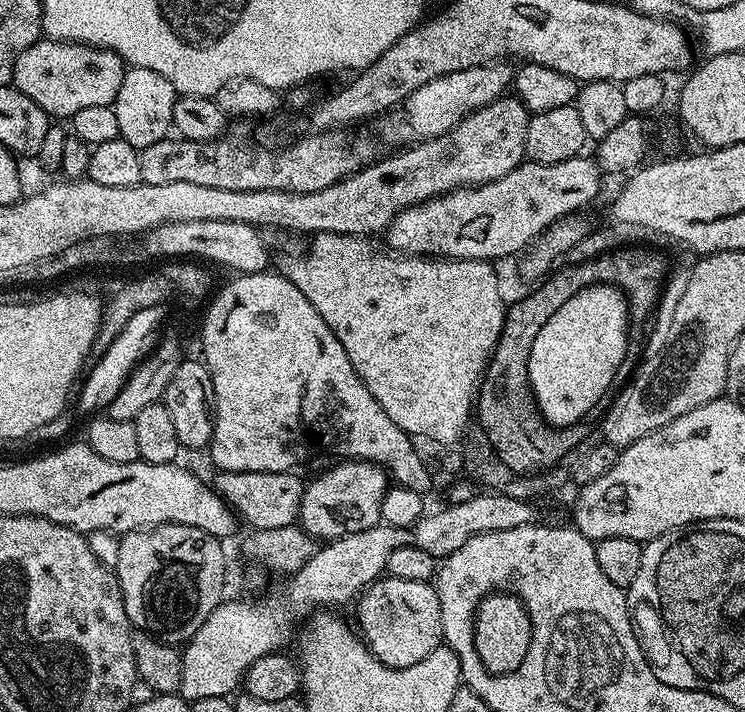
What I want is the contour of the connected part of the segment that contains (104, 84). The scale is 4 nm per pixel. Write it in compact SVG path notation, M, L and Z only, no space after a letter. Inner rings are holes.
M41 38L17 58L12 84L49 117L71 118L78 114L78 110L87 110L89 106L115 105L118 86L122 85L125 71L124 61L106 48Z

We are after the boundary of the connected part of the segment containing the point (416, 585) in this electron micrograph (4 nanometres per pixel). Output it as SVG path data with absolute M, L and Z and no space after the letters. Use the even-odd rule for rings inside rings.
M393 576L369 584L355 601L359 635L376 659L387 668L405 668L429 659L442 644L442 618L435 587L428 582L406 582Z

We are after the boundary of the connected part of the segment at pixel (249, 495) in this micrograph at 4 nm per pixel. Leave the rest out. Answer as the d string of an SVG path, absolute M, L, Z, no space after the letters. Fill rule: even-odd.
M295 471L286 472L233 472L217 475L215 491L220 494L224 504L241 521L248 523L249 529L286 527L295 525L300 514L300 497L304 495L305 485L300 484Z

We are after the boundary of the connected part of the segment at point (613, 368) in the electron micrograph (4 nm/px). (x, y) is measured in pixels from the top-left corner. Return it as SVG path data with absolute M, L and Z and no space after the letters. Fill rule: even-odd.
M594 284L590 288L582 288L578 294L574 294L574 298L570 298L570 302L565 302L556 313L550 318L541 330L538 331L538 338L534 341L533 349L530 350L530 358L528 364L528 385L531 388L532 398L538 409L539 415L542 417L545 425L553 424L553 429L561 430L571 427L572 424L581 423L591 413L595 404L601 403L605 398L604 391L612 388L612 379L618 370L618 366L622 362L622 358L626 354L626 346L628 345L628 303L626 298L619 289L612 287L610 284Z

